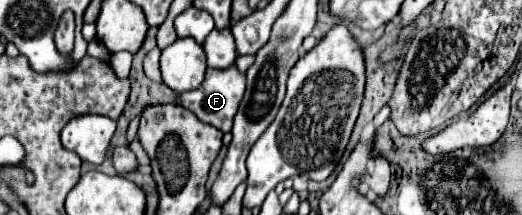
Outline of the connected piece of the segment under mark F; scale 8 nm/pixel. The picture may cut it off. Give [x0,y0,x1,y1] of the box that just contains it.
[177,67,245,133]

